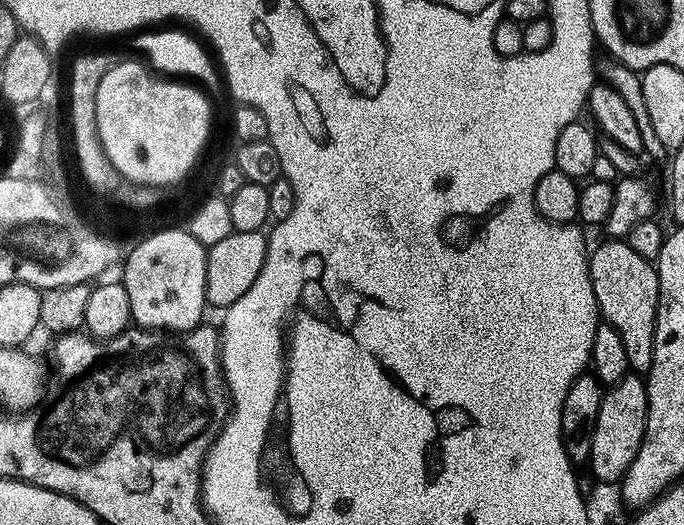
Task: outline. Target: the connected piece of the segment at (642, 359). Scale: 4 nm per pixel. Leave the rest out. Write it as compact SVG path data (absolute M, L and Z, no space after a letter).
M608 238L605 244L591 249L588 273L594 286L594 298L600 307L603 323L618 330L622 346L626 346L629 369L636 374L646 374L652 365L654 326L658 306L658 274L653 261L642 258L630 250L627 239Z

